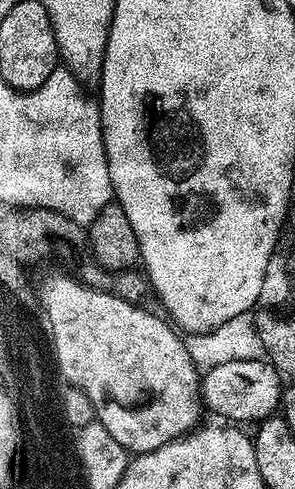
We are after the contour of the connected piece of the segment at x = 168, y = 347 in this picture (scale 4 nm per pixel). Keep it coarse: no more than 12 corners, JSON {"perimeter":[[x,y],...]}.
{"perimeter":[[64,271],[56,365],[129,454],[191,434],[202,377],[163,316]]}

